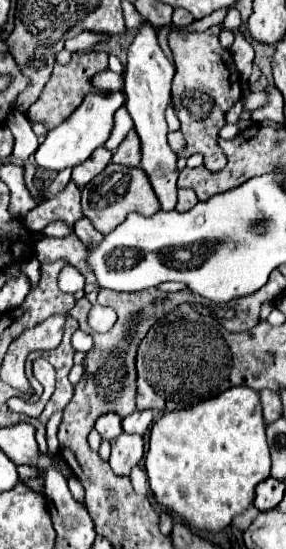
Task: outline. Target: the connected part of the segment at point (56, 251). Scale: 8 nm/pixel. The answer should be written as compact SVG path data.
M74 233L63 238L45 237L39 239L39 241L35 241L35 251L33 251L33 257L39 259L41 263L67 259L85 277L85 285L89 285L89 283L95 283L95 277L87 269L85 255L87 255L87 247L79 241L79 237Z

